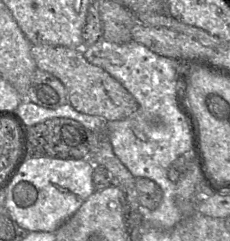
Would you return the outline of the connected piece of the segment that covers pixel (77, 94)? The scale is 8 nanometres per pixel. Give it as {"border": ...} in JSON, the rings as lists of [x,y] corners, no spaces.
{"border":[[[32,44],[31,54],[37,68],[56,76],[65,86],[68,103],[79,112],[109,120],[125,119],[138,110],[134,96],[114,77],[99,66],[91,64],[82,49],[60,45]]]}

